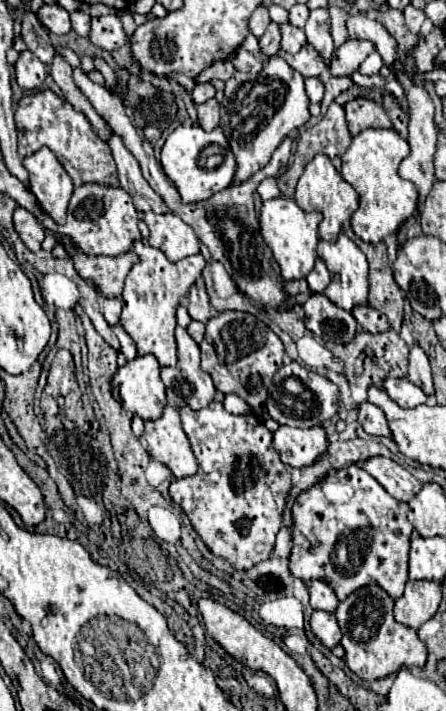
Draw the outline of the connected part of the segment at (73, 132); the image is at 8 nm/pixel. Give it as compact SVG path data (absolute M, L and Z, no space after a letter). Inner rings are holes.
M52 90L26 94L16 104L16 128L18 128L18 154L22 158L34 154L42 146L48 146L62 162L74 184L84 182L102 182L110 186L118 184L118 174L114 158L110 154L110 146L92 132L90 122L82 114L78 114L66 100L58 98ZM26 132L42 132L42 136L26 136Z

